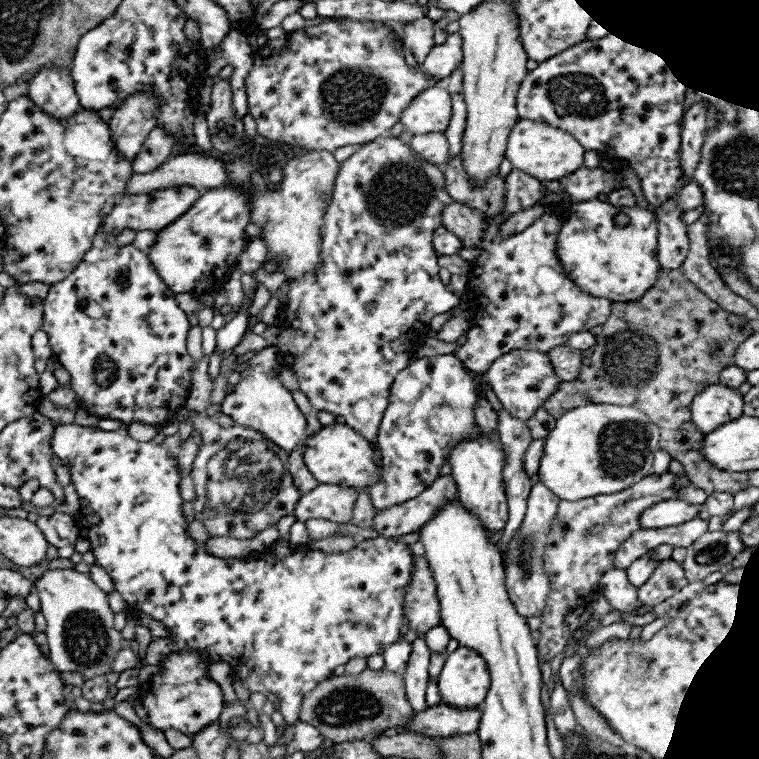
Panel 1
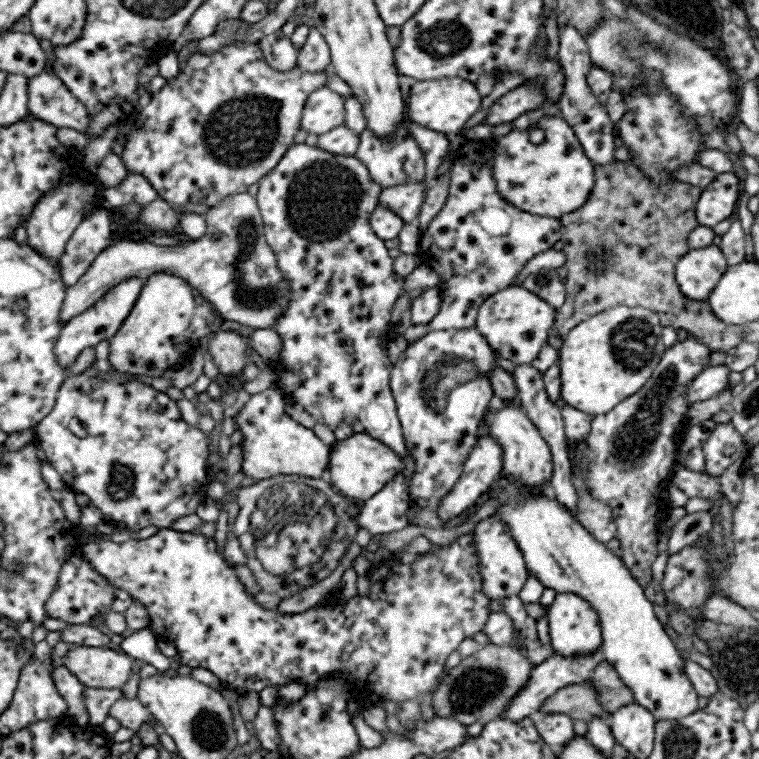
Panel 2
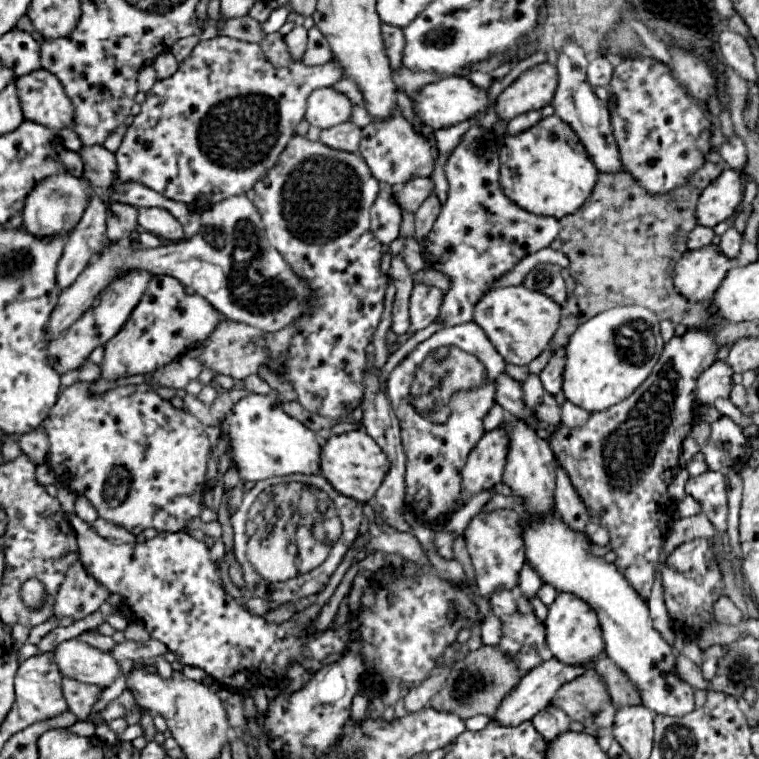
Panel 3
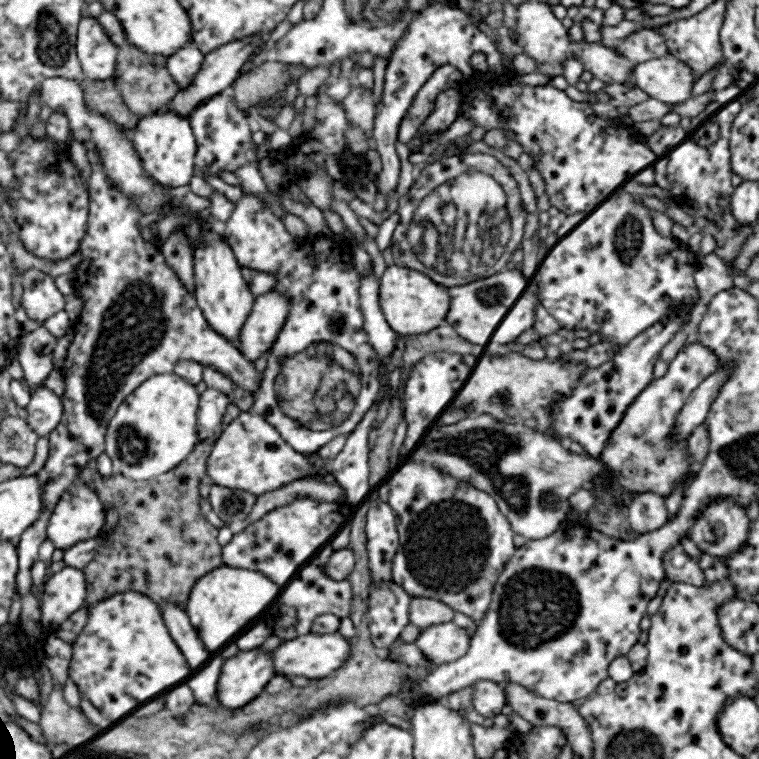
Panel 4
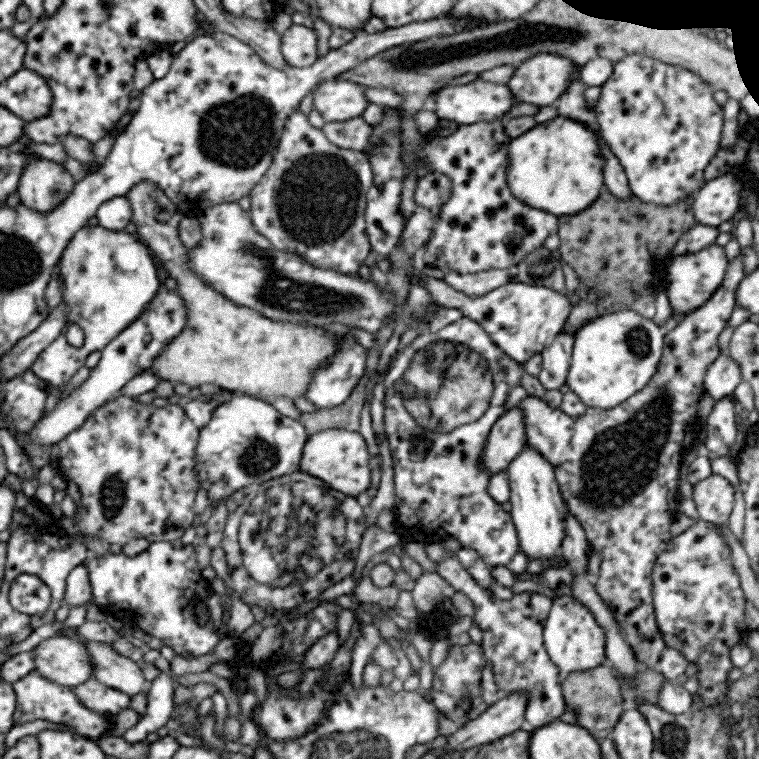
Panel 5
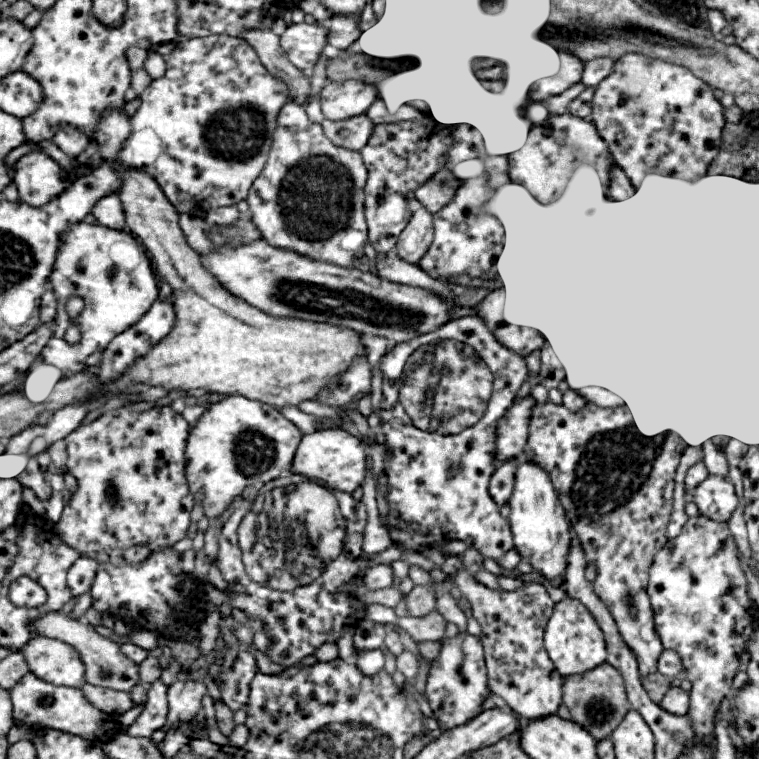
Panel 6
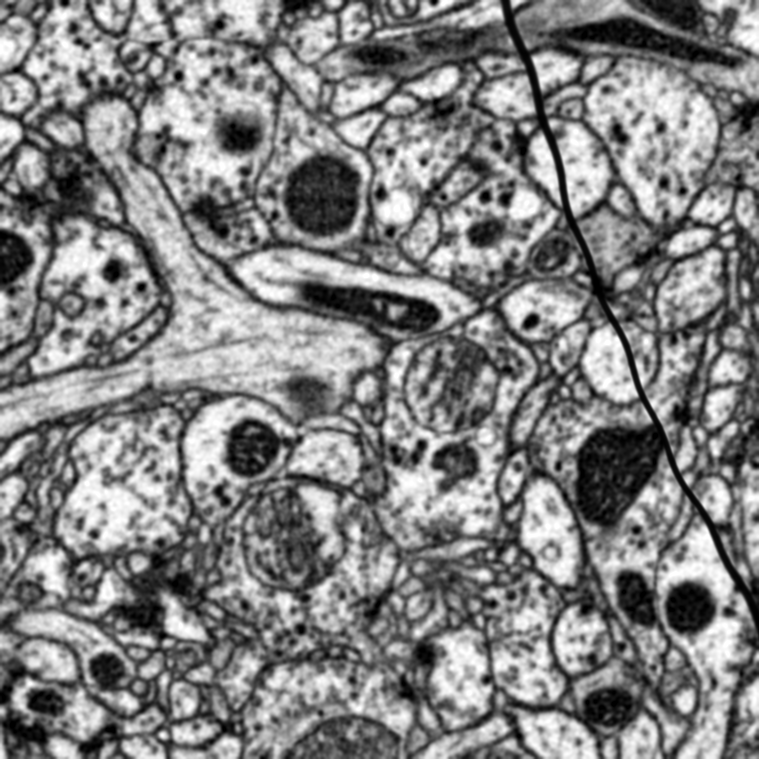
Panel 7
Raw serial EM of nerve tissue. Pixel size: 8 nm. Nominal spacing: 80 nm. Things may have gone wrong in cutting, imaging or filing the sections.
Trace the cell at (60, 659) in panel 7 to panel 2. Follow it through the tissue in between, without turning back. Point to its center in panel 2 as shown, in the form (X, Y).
(94, 667)

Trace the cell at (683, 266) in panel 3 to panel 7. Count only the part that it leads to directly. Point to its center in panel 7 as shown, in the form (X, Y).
(694, 287)

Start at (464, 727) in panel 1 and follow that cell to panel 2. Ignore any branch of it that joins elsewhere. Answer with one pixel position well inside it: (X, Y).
(556, 672)

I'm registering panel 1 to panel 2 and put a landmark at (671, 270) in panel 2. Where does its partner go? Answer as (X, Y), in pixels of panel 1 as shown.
(690, 394)

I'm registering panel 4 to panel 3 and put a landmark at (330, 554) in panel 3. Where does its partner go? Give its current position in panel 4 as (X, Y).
(419, 207)

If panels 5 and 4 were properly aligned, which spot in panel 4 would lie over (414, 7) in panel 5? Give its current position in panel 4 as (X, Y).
(372, 746)

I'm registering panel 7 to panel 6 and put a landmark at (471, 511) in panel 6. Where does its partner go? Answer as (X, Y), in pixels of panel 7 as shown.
(478, 508)

